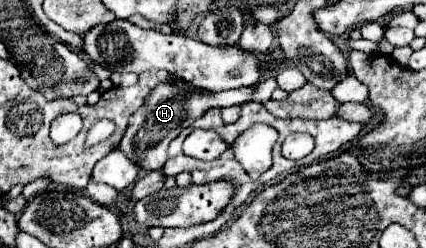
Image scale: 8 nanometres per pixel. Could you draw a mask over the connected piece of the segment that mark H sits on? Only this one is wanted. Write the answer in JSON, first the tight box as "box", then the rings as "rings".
{"box":[120,80,254,170],"rings":[[[164,80],[148,94],[144,106],[140,110],[136,110],[136,114],[130,118],[128,130],[126,130],[126,134],[120,142],[120,150],[124,154],[130,154],[130,158],[136,158],[140,162],[142,170],[160,170],[166,162],[168,144],[184,128],[188,128],[196,118],[200,118],[210,108],[224,108],[224,106],[242,104],[252,94],[254,94],[252,86],[248,90],[222,90],[222,92],[202,90],[200,94],[196,94],[196,92],[178,92],[178,88],[172,80]]]}

